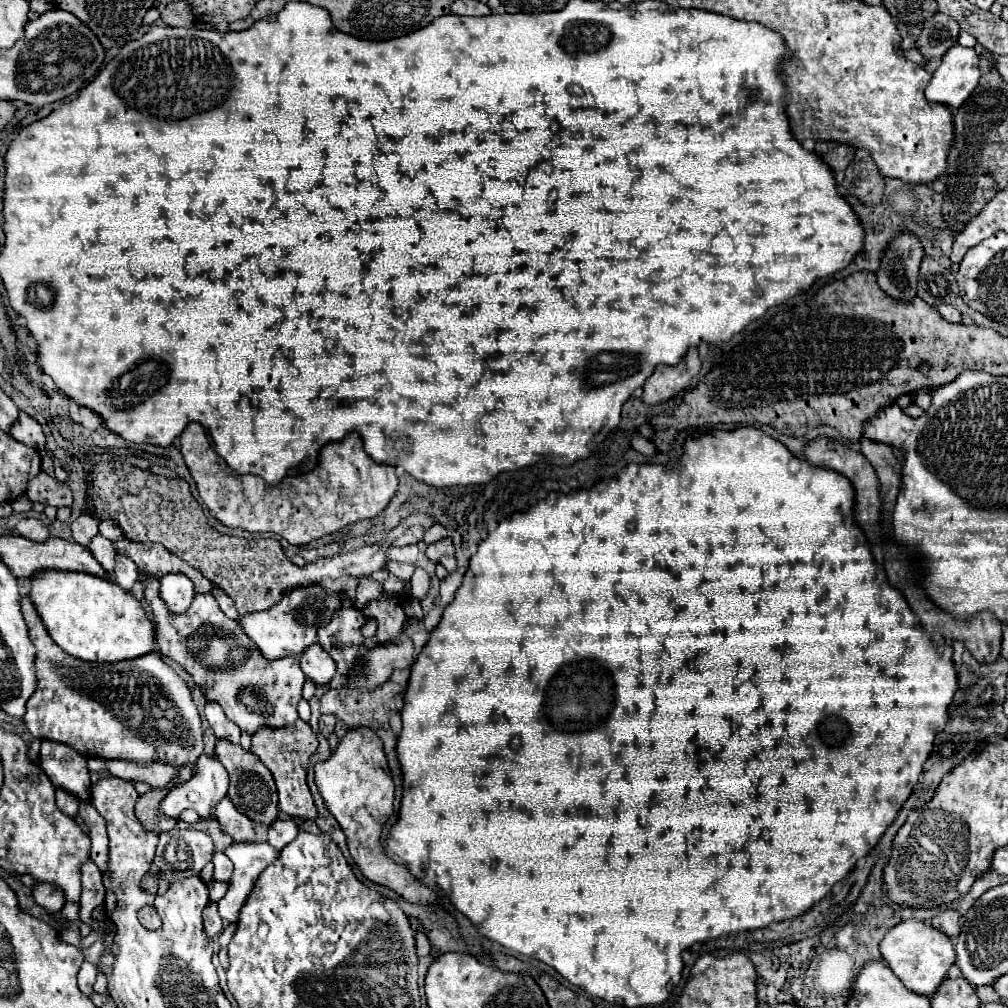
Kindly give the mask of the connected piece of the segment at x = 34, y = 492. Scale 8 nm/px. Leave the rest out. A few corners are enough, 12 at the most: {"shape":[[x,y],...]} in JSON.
{"shape":[[48,473],[28,483],[32,503],[70,507],[72,491]]}

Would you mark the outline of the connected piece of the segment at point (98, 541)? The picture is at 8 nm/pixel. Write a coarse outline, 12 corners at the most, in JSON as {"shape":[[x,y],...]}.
{"shape":[[96,535],[88,551],[112,573],[114,569],[114,545],[102,535]]}

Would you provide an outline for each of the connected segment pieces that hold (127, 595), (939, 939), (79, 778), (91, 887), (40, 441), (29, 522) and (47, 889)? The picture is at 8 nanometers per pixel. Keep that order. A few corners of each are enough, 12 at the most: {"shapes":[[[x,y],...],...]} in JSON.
{"shapes":[[[32,577],[30,599],[68,655],[154,651],[154,623],[116,583]],[[908,919],[880,941],[882,959],[924,997],[956,961],[952,941]],[[42,741],[40,767],[54,787],[80,801],[92,783],[68,745]],[[92,859],[80,867],[82,899],[80,921],[90,925],[98,923],[92,909],[104,903],[102,873]],[[26,413],[12,423],[10,437],[44,449],[42,427]],[[20,519],[16,531],[30,541],[48,541],[40,519]],[[52,883],[32,887],[34,901],[50,915],[66,903],[62,889]]]}

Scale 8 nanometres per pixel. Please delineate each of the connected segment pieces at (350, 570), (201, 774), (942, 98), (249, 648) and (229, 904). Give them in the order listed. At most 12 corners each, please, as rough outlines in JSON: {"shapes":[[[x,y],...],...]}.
{"shapes":[[[96,463],[86,497],[130,541],[164,545],[240,615],[326,577],[366,577],[436,523],[298,567],[276,539],[208,525],[184,479]],[[214,757],[174,787],[160,813],[178,818],[194,809],[210,819],[228,793],[228,771]],[[954,45],[926,99],[958,109],[980,81],[974,49]],[[144,593],[158,651],[254,735],[298,719],[298,657],[262,657],[212,595],[174,615]],[[270,843],[230,845],[228,893],[218,901],[224,921],[238,909],[258,875],[278,857]]]}

